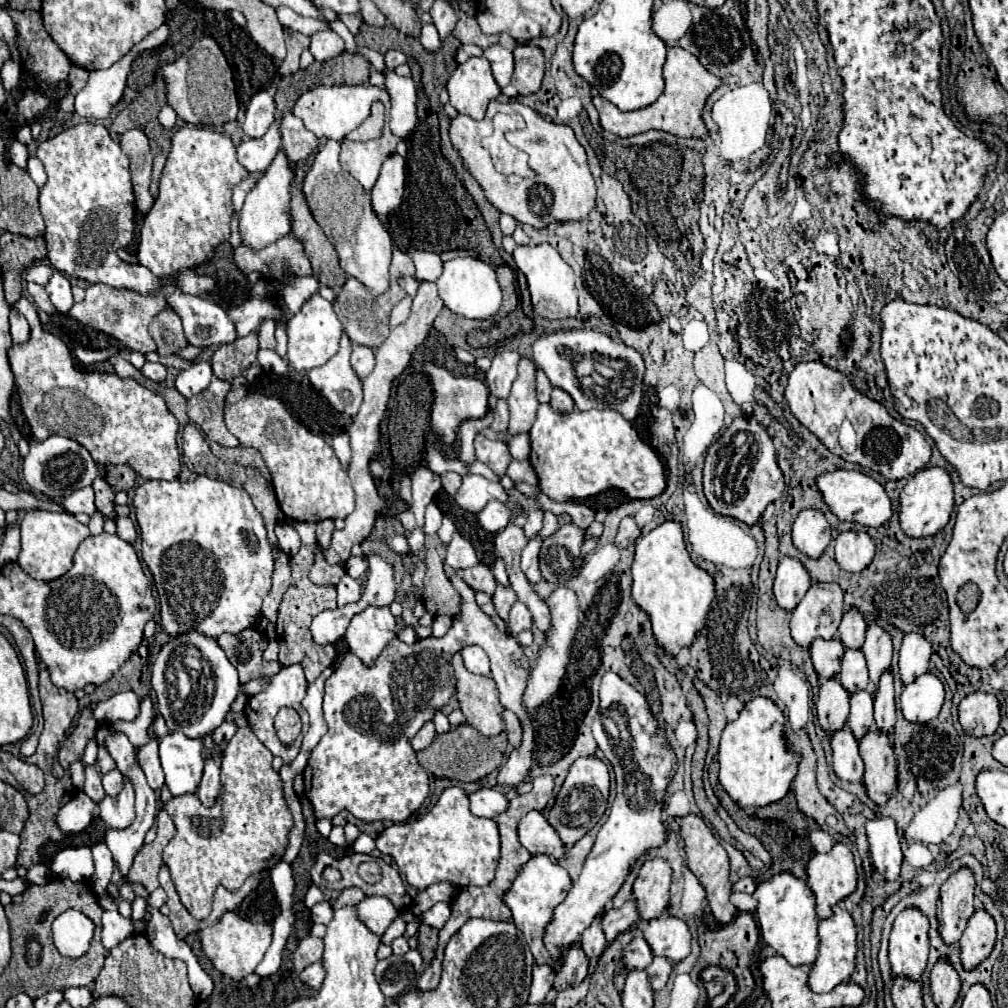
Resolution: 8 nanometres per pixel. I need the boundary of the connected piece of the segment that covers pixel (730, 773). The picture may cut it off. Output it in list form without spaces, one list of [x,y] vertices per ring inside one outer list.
[[[769,697],[751,699],[739,719],[727,723],[719,747],[719,783],[725,787],[729,797],[745,807],[765,807],[781,801],[801,763],[801,753],[795,751],[785,737],[785,715]]]

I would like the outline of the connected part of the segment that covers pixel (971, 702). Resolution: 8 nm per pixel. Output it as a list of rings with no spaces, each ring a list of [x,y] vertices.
[[[969,693],[959,705],[959,721],[965,733],[983,737],[993,735],[1001,721],[999,701],[993,693]]]

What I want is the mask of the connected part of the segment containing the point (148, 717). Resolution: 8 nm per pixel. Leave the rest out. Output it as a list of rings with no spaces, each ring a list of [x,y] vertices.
[[[145,697],[143,707],[141,707],[137,719],[133,719],[133,721],[130,722],[115,721],[115,723],[111,723],[109,727],[111,727],[111,729],[117,729],[117,731],[126,731],[126,736],[130,738],[130,742],[136,743],[136,748],[139,749],[151,740],[148,734],[148,728],[149,725],[151,725],[151,721],[153,721],[151,699]]]

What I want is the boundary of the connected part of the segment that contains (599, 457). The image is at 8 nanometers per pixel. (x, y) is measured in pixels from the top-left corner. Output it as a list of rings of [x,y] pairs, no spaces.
[[[549,403],[539,405],[537,419],[531,427],[531,465],[539,477],[539,487],[541,491],[557,503],[567,503],[567,501],[577,501],[577,499],[587,499],[593,497],[605,489],[621,489],[629,499],[651,499],[663,493],[667,485],[667,475],[665,475],[665,465],[659,459],[657,451],[641,441],[633,425],[613,409],[589,409],[589,411],[579,411],[573,409],[571,413],[561,413],[555,411]]]

